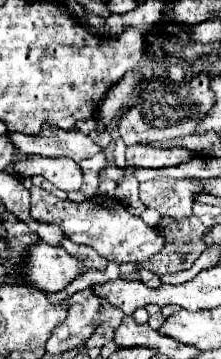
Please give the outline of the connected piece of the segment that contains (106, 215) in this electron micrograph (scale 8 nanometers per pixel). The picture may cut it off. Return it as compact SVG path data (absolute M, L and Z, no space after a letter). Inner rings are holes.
M32 188L32 218L46 224L56 224L66 238L78 244L86 244L94 248L102 258L124 264L124 262L142 262L154 254L158 254L164 248L164 238L156 228L150 228L142 222L142 218L132 216L124 206L112 202L112 206L106 206L106 198L98 202L84 200L84 202L72 202L72 200L60 200L58 196Z

